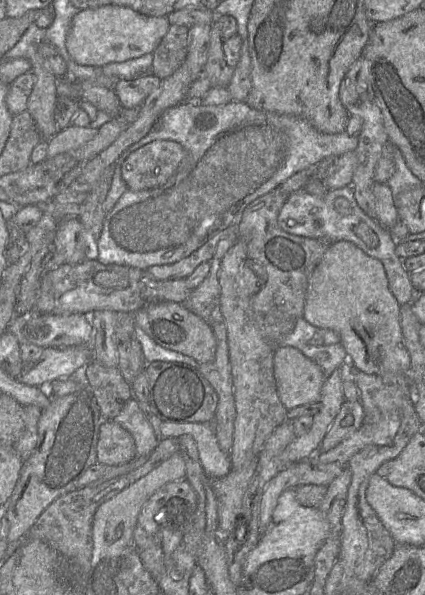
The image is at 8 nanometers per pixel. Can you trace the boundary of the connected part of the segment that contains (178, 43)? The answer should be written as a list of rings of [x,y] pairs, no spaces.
[[[170,25],[168,32],[152,52],[151,73],[159,79],[172,75],[184,62],[188,51],[186,26]]]

